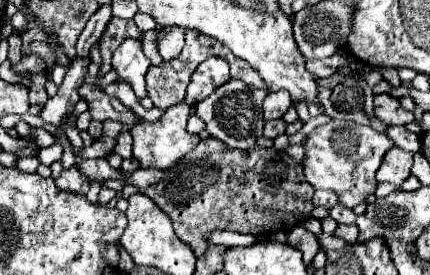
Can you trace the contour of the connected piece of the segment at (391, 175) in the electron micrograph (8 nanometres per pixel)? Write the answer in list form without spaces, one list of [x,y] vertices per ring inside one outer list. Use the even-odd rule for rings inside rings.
[[[392,147],[388,151],[388,155],[384,155],[384,163],[380,165],[376,179],[380,183],[392,183],[392,185],[400,185],[404,179],[410,177],[410,169],[412,169],[412,155],[410,151],[404,151],[400,147]]]

